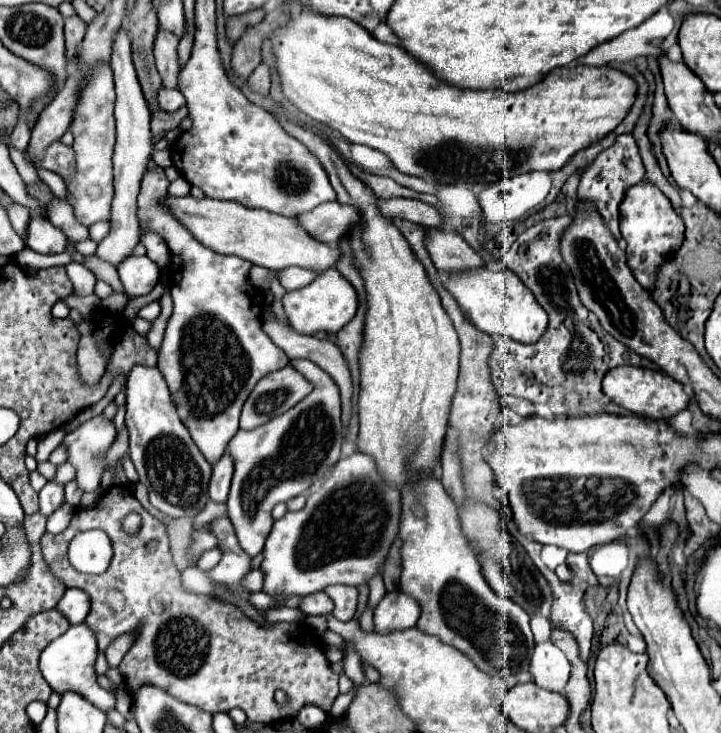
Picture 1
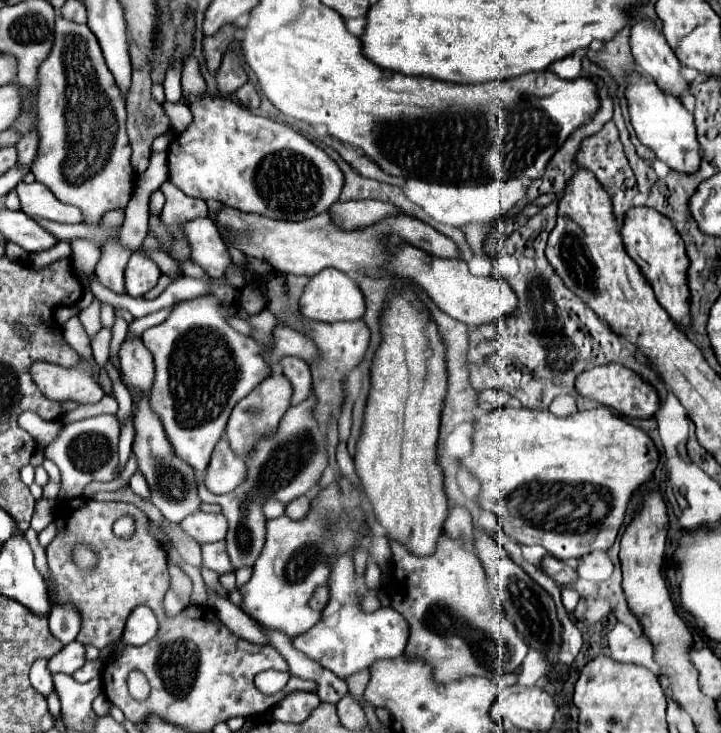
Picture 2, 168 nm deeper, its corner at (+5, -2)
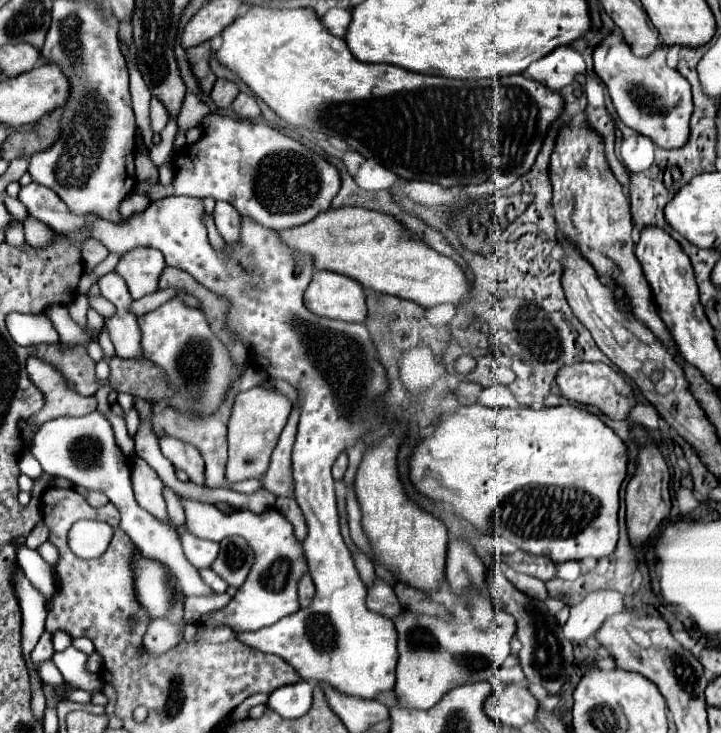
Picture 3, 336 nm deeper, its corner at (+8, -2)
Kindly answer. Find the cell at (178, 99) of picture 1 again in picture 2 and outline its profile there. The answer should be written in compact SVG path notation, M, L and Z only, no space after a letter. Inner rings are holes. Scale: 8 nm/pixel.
M165 103L163 109L171 121L171 131L175 135L181 135L181 131L185 131L185 127L189 125L189 121L193 121L191 111L185 103Z

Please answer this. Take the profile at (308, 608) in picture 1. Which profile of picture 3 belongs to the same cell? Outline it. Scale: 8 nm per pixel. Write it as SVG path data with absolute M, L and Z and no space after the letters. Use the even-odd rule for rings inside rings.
M304 575L300 579L300 585L298 585L298 595L300 595L300 607L308 607L314 599L314 593L316 593L316 587L312 583L312 577L310 575Z

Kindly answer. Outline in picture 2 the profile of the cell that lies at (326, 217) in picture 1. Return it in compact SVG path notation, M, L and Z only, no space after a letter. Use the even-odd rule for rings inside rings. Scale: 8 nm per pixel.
M337 201L329 209L329 213L335 219L335 223L341 223L343 229L355 229L377 223L387 215L397 215L399 209L383 201L347 201L347 203Z

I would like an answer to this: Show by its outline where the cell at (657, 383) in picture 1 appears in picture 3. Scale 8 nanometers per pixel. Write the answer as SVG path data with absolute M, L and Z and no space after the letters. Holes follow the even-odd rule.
M576 363L576 367L564 367L558 373L556 383L560 387L562 397L584 405L594 405L610 419L628 419L630 411L636 407L632 387L624 381L624 377L618 371L610 369L606 363Z

